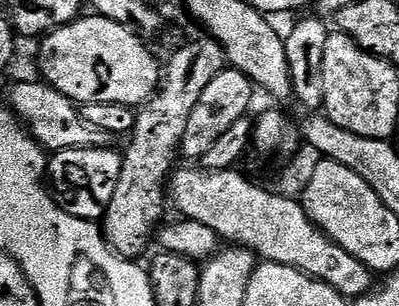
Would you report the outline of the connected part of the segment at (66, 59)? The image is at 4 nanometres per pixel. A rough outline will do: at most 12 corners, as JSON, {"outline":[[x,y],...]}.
{"outline":[[82,16],[44,35],[41,74],[73,102],[149,101],[162,63],[137,30]]}

